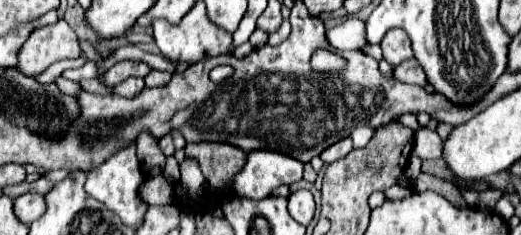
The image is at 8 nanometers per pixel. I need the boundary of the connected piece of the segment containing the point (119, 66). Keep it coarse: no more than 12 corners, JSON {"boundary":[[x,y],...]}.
{"boundary":[[120,61],[106,71],[106,85],[144,79],[152,69],[144,61]]}

